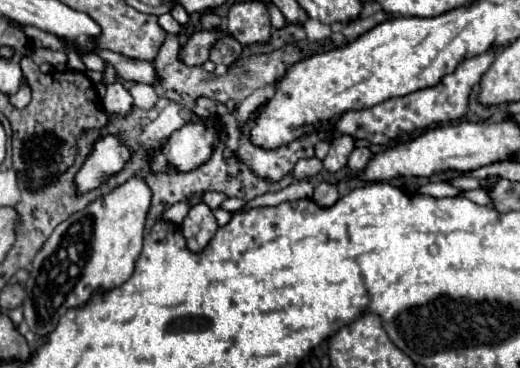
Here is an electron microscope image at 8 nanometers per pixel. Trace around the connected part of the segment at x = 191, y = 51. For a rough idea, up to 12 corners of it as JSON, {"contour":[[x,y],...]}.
{"contour":[[200,31],[180,49],[188,67],[208,61],[208,51],[224,31]]}

